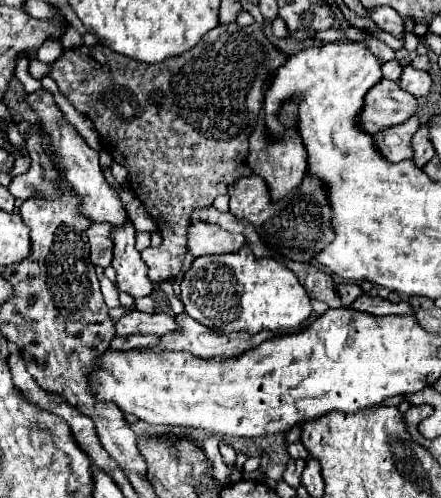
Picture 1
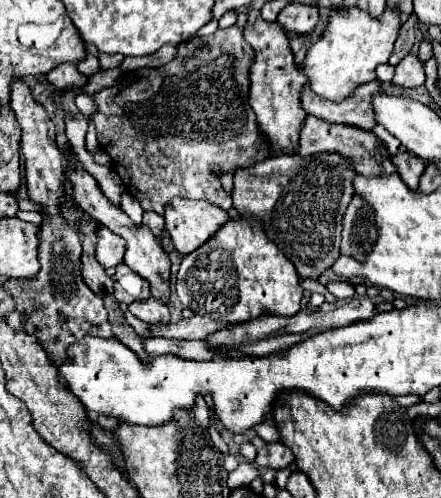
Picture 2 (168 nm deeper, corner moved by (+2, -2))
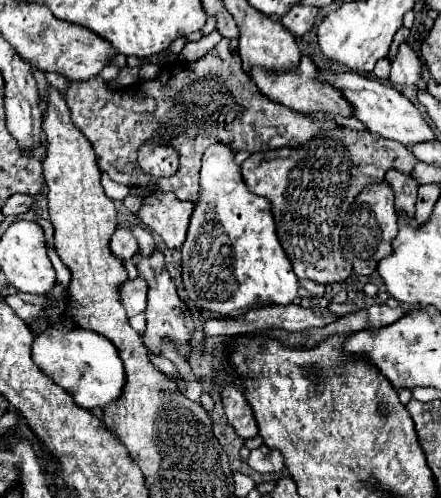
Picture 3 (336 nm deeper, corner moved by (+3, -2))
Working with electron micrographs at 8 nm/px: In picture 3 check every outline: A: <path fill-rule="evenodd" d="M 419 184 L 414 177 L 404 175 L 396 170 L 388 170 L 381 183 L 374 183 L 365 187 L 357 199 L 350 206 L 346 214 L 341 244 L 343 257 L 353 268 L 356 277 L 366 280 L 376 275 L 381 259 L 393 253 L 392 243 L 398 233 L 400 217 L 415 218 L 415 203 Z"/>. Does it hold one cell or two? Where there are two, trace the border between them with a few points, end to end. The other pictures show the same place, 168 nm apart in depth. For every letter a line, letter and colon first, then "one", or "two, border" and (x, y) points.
A: two, border (383, 181), (393, 192), (393, 207), (399, 217)

